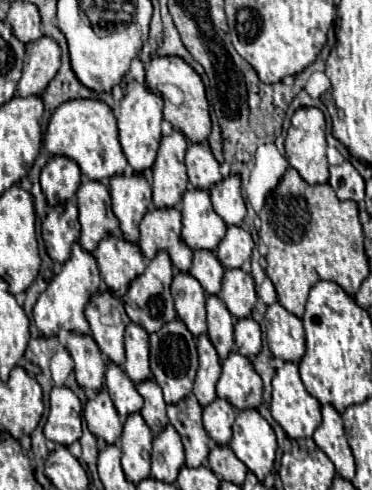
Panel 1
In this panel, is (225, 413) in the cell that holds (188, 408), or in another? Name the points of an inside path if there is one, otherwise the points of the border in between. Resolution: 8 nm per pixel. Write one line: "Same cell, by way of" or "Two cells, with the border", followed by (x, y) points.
Two cells, with the border (203, 408), (203, 427), (205, 428), (205, 431), (207, 431), (207, 435), (209, 435), (209, 437), (212, 439), (213, 444)

